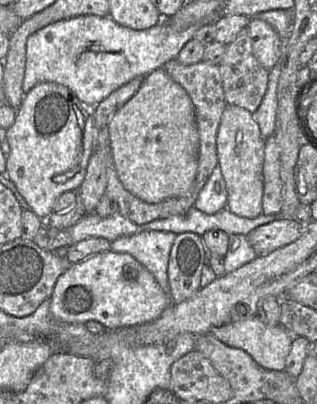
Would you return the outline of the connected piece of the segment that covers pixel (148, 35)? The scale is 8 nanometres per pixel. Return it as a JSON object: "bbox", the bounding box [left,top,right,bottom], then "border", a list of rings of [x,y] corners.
{"bbox":[22,16,203,109],"border":[[[78,16],[47,25],[32,35],[26,42],[26,63],[22,83],[24,95],[39,83],[56,83],[69,89],[75,97],[92,109],[112,92],[135,78],[145,78],[169,60],[177,58],[181,49],[193,39],[203,24],[194,24],[183,31],[176,31],[166,20],[147,30],[133,30],[116,23],[110,16]]]}

